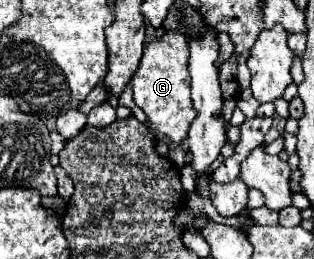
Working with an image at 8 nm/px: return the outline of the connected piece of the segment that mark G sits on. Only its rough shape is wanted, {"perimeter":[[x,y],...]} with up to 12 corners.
{"perimeter":[[168,31],[132,75],[150,127],[180,143],[196,117],[188,39]]}

